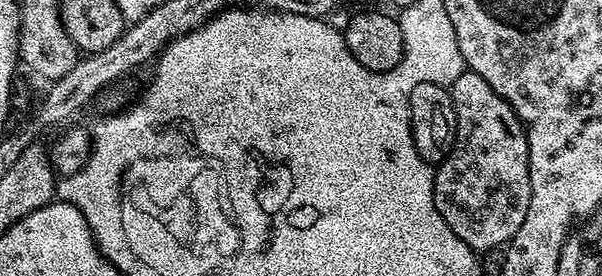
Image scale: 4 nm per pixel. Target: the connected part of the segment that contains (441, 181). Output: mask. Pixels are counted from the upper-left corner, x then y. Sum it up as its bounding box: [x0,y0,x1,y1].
[434,69,532,253]

